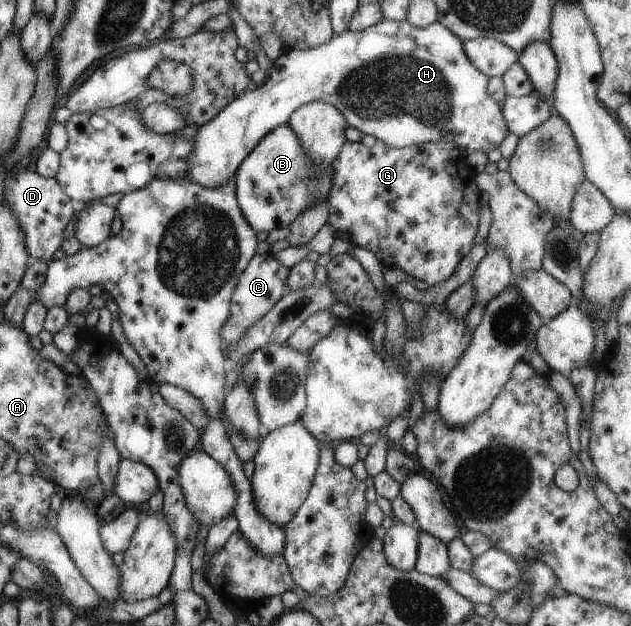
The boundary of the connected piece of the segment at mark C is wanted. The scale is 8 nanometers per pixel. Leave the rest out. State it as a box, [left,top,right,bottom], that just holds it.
[220,252,289,355]

